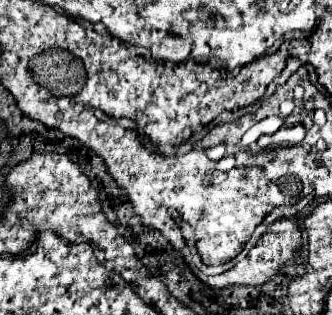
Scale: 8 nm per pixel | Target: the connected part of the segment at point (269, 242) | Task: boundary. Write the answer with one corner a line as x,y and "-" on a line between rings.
277,219
275,223
269,225
267,233
263,233
255,247
247,253
247,257
241,259
241,263
237,263
235,267
231,267
229,271
217,275
217,277
211,277
207,275
200,276
200,281
215,287
215,289
221,289
221,287
227,287
227,285
233,285
233,283
239,283
239,285
259,285
259,283
265,283
267,279
271,279
279,267
283,267
287,261
291,263
293,261
293,253
295,249
301,245
301,233
299,229
287,229
287,219

